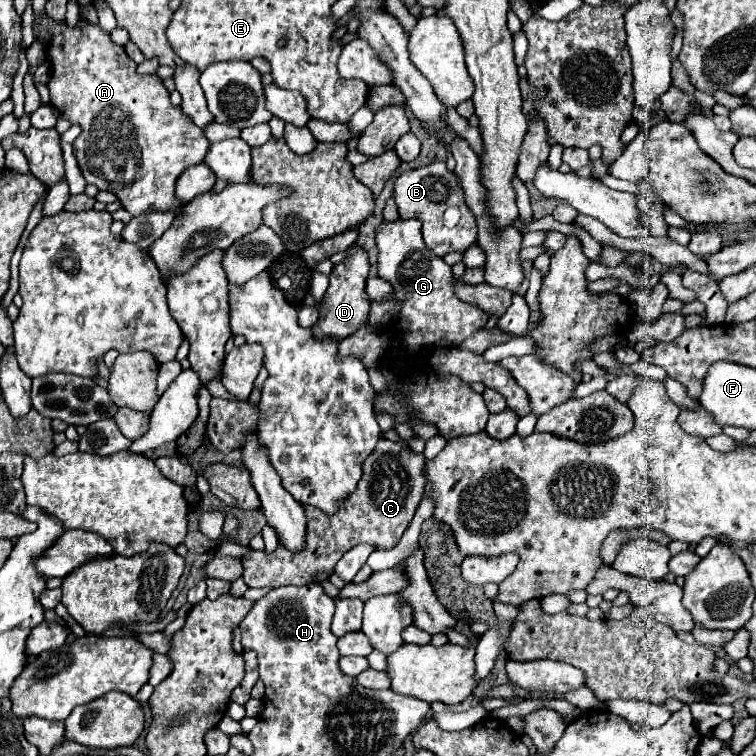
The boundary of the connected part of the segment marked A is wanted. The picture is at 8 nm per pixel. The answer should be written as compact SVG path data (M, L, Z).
M42 11L38 19L34 19L32 29L34 33L40 33L42 29L52 33L46 47L46 55L52 65L52 77L48 81L50 103L70 123L82 127L82 133L76 137L72 147L84 179L94 183L98 189L112 191L130 215L140 215L158 207L168 207L170 211L178 213L182 203L174 199L176 177L186 167L202 163L210 149L210 141L204 137L202 129L194 127L190 117L182 115L182 109L170 103L170 93L162 85L162 79L156 75L138 75L136 63L124 53L124 47L112 43L110 35L104 33L96 23L80 17L76 25L70 25L66 21L54 21L46 11Z

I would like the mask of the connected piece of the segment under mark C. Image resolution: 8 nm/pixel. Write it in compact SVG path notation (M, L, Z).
M380 437L376 449L366 457L364 467L362 467L362 477L354 489L354 493L350 493L338 507L336 513L326 515L324 511L320 511L318 507L312 505L304 505L306 511L306 545L302 551L298 553L290 553L286 551L286 547L282 543L278 543L276 551L268 553L266 549L258 551L258 549L250 549L244 557L242 557L242 567L244 567L244 581L248 587L280 587L280 585L308 585L308 583L316 583L316 577L322 573L332 573L334 565L338 563L338 559L352 549L354 545L360 543L370 543L380 551L392 549L400 537L404 535L406 527L410 525L414 511L422 499L422 487L424 487L424 479L422 479L422 463L424 463L424 453L414 453L406 441L390 441Z

